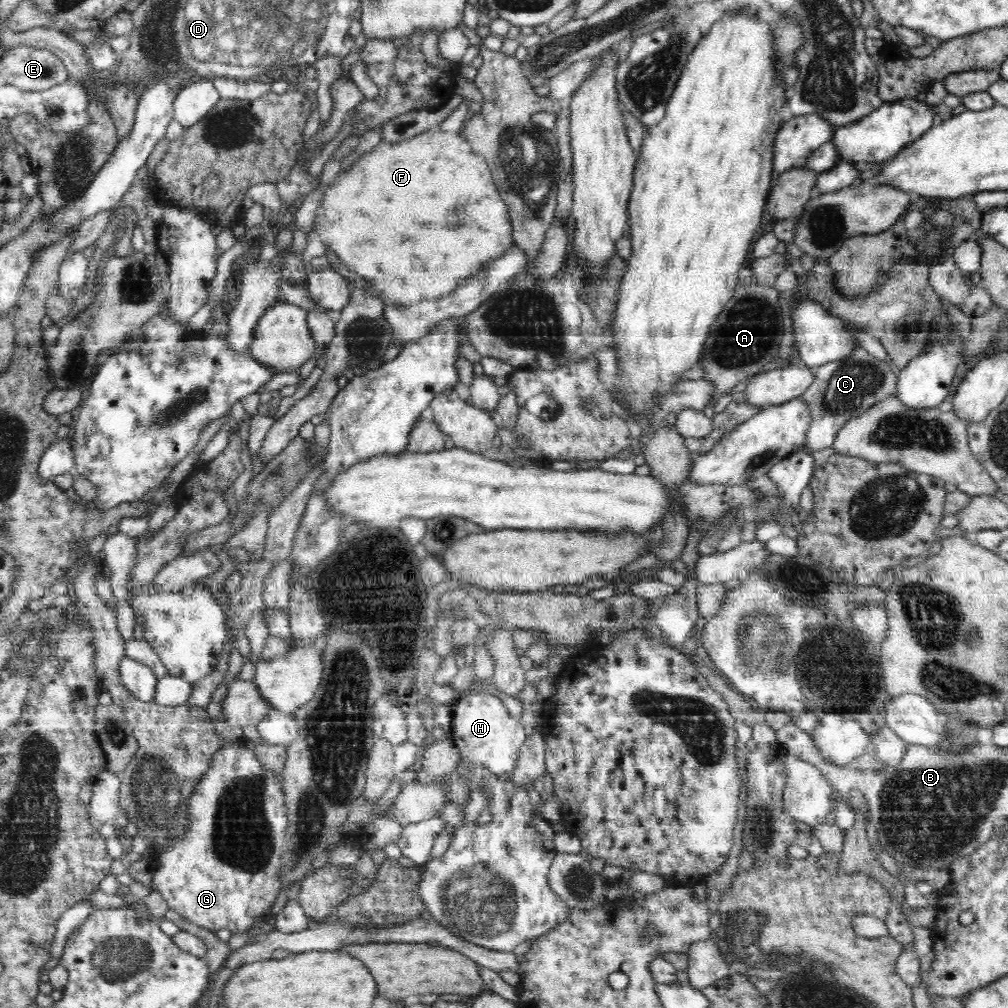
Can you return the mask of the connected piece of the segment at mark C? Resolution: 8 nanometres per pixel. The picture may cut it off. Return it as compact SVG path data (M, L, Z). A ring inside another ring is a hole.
M860 345L855 347L851 356L827 362L813 370L814 382L801 396L809 404L811 412L811 423L805 434L804 446L804 450L808 452L833 448L834 438L847 420L860 416L876 403L896 393L898 373L893 372L888 364L868 354Z

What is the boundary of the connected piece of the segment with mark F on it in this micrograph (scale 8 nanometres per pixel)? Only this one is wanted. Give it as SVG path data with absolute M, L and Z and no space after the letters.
M437 127L406 142L380 142L325 191L324 202L316 211L318 236L350 271L381 291L388 303L410 305L450 295L466 278L482 272L486 262L515 244L508 208L494 184L488 161L473 152L461 134L444 133Z

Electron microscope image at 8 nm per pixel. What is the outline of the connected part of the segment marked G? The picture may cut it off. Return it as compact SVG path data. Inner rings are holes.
M244 747L221 748L222 752L218 752L218 756L213 756L214 768L209 768L206 776L202 775L199 780L198 792L193 792L190 798L190 820L194 820L194 824L190 824L190 832L184 832L176 843L170 843L165 850L158 854L158 864L156 869L151 871L152 882L150 887L158 890L166 900L169 908L182 915L182 918L204 927L208 931L220 931L226 928L232 931L232 934L249 930L254 922L264 918L266 910L270 910L274 904L274 900L278 898L282 883L278 880L278 868L282 864L282 854L286 852L287 842L287 816L286 808L283 804L283 786L280 774L274 774L270 770L262 767L262 763L258 762L258 755L254 754L250 749Z

